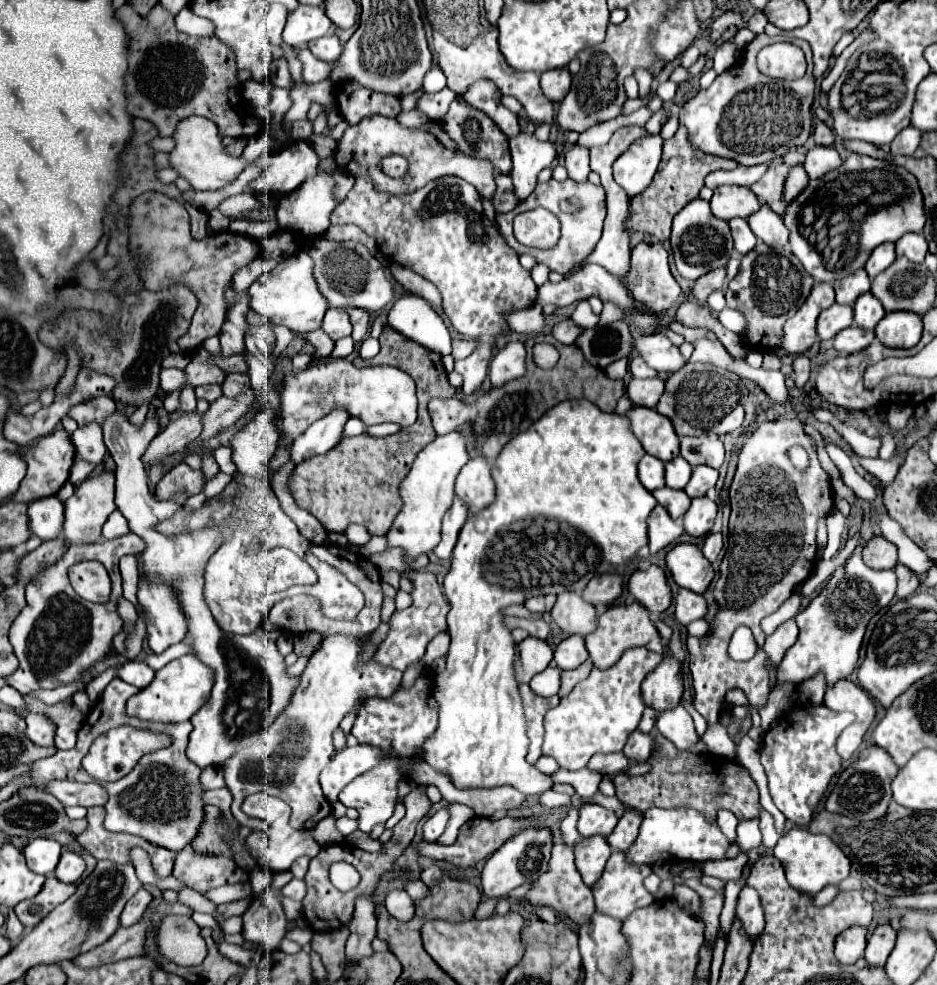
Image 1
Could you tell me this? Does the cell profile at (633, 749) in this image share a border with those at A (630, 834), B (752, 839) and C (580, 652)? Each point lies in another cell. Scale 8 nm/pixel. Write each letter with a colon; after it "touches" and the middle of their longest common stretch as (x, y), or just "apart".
A: apart
B: apart
C: apart

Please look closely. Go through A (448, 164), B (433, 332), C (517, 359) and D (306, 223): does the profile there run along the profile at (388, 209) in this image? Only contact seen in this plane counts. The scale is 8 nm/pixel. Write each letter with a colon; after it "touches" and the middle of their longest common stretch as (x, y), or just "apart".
A: touches (424, 184)
B: touches (447, 321)
C: touches (488, 366)
D: touches (331, 212)

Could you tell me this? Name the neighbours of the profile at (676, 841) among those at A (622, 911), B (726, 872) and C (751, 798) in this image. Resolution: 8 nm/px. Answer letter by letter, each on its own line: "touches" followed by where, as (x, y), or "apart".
A: touches (634, 864)
B: touches (710, 860)
C: touches (682, 806)

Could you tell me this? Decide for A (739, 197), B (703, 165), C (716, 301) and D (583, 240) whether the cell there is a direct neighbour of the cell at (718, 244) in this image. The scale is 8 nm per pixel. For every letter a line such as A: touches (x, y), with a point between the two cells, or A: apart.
A: touches (714, 215)
B: touches (677, 213)
C: apart
D: apart

